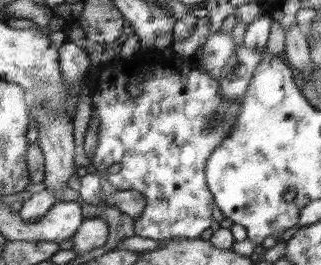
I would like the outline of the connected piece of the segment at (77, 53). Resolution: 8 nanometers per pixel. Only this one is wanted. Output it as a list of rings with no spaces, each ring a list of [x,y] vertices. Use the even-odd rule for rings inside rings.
[[[65,42],[58,50],[58,58],[60,58],[60,70],[62,71],[62,82],[66,88],[70,88],[68,95],[66,95],[66,111],[69,111],[69,115],[76,116],[76,110],[79,103],[81,87],[87,87],[89,90],[88,98],[91,102],[91,118],[97,116],[99,120],[98,127],[98,145],[96,151],[92,156],[91,163],[96,167],[98,172],[104,173],[106,180],[112,183],[112,186],[118,191],[130,191],[134,192],[138,196],[139,203],[147,203],[148,201],[148,212],[142,213],[142,218],[137,218],[137,212],[134,212],[135,220],[135,234],[143,236],[144,238],[152,238],[158,241],[170,240],[171,238],[187,238],[192,240],[193,238],[200,238],[200,234],[210,228],[212,224],[212,210],[214,210],[214,200],[212,200],[213,194],[210,194],[209,186],[206,186],[208,180],[205,174],[205,168],[211,154],[215,152],[215,148],[218,148],[222,144],[222,141],[228,137],[230,131],[234,128],[234,123],[238,119],[238,112],[240,110],[240,101],[236,100],[224,100],[222,94],[220,94],[220,86],[218,86],[218,80],[213,78],[209,72],[202,72],[198,69],[198,62],[194,56],[179,56],[174,52],[173,48],[169,46],[162,51],[142,51],[134,54],[133,57],[126,59],[126,57],[116,57],[112,62],[106,63],[106,65],[94,65],[90,61],[90,55],[84,51],[81,47],[71,42]],[[144,67],[148,68],[149,73],[145,75]],[[114,164],[120,164],[121,168],[119,172],[114,174],[109,173],[108,169]]]

